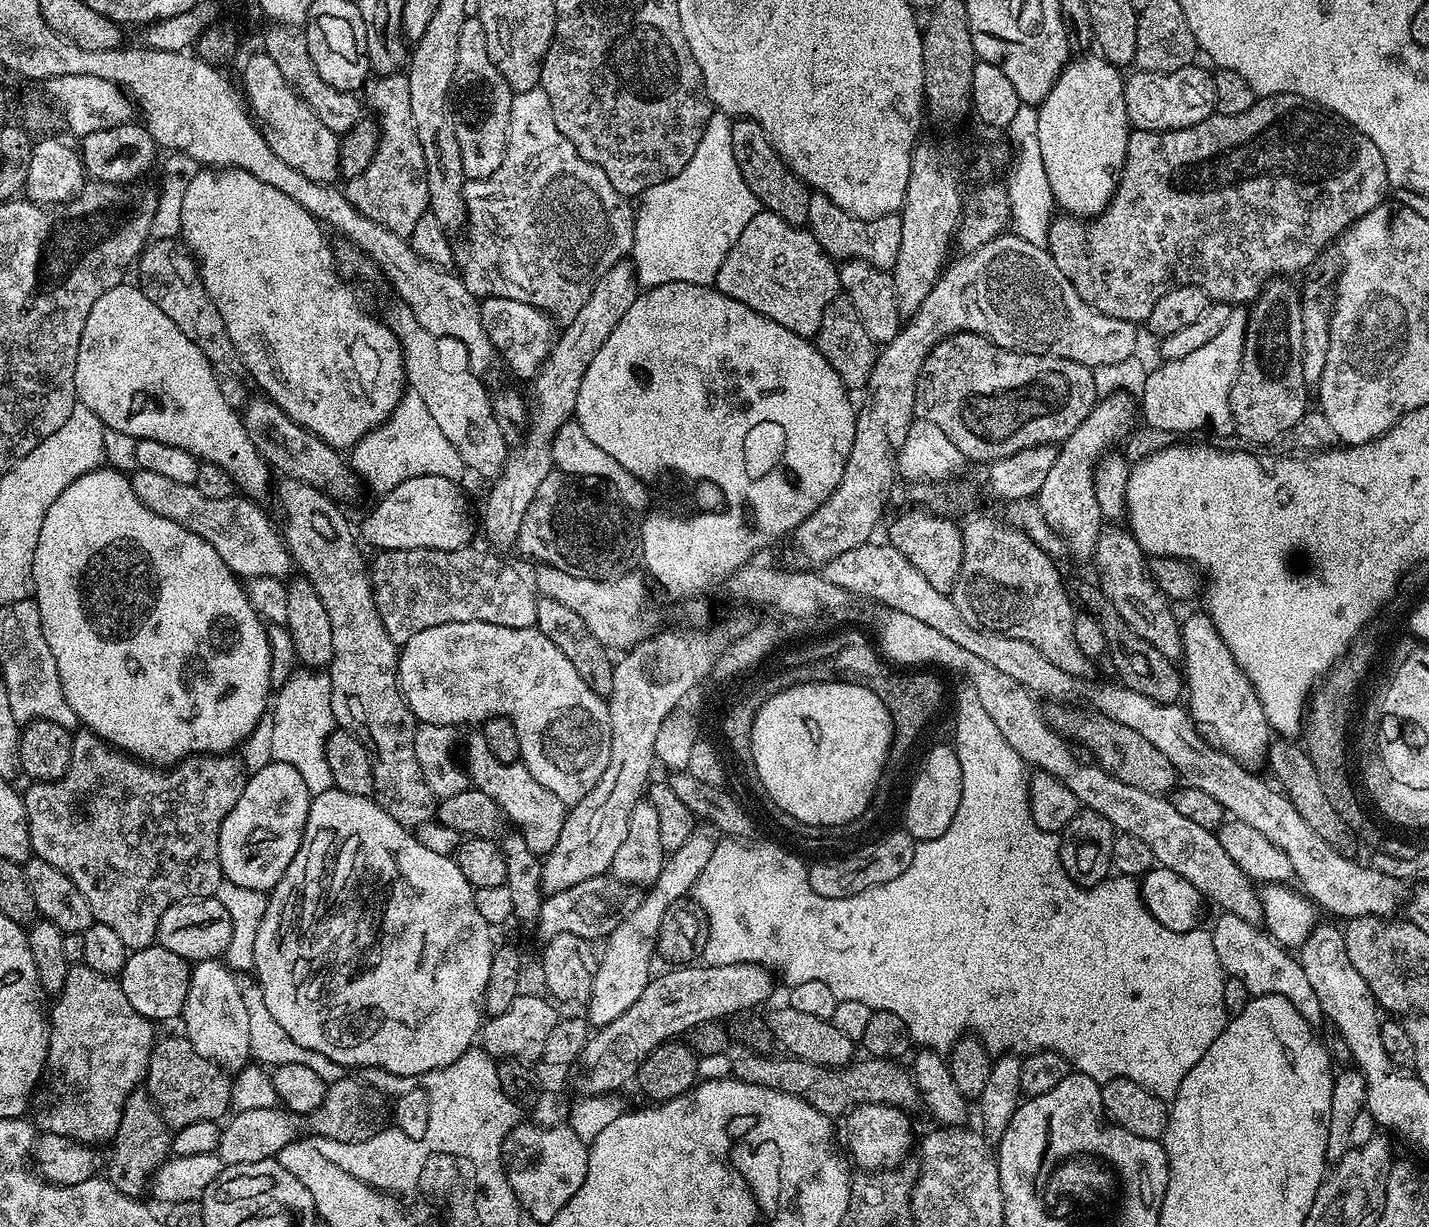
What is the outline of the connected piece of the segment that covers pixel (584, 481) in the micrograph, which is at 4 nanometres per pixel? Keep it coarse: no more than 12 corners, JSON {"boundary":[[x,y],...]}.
{"boundary":[[553,470],[515,547],[606,580],[638,532],[604,480]]}

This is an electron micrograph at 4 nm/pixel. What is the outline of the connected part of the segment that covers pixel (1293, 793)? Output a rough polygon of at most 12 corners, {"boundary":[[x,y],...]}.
{"boundary":[[1295,739],[1268,745],[1275,783],[1335,852],[1358,837]]}

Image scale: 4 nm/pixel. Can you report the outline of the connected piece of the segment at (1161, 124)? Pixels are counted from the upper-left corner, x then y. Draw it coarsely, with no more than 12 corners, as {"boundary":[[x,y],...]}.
{"boundary":[[1197,66],[1133,71],[1129,125],[1189,128],[1216,112],[1214,76]]}

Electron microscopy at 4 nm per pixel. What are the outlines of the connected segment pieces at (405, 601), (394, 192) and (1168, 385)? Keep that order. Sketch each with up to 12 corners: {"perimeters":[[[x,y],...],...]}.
{"perimeters":[[[390,549],[372,597],[402,646],[450,622],[530,628],[537,593],[495,551]],[[403,73],[369,79],[378,150],[348,201],[411,237],[429,211]],[[1248,313],[1144,380],[1142,420],[1233,435]]]}

